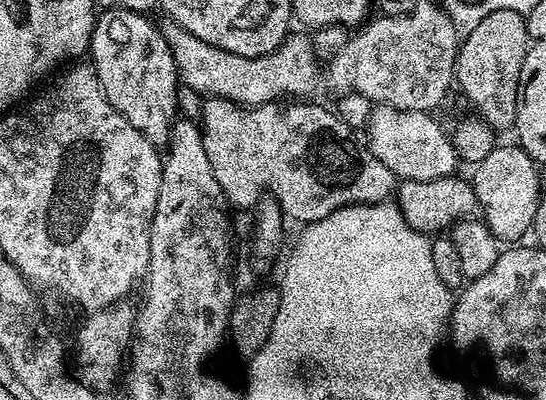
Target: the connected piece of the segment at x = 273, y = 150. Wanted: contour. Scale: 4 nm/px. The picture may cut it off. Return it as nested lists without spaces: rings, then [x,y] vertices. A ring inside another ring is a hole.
[[[207,98],[204,103],[201,129],[203,131],[205,152],[209,156],[213,176],[217,176],[217,184],[221,184],[223,197],[232,207],[234,207],[233,205],[254,207],[257,202],[255,190],[268,190],[266,193],[278,202],[280,209],[288,219],[296,218],[299,224],[306,224],[321,220],[346,206],[365,206],[369,202],[385,202],[392,197],[391,193],[394,192],[395,185],[397,185],[395,174],[389,172],[389,168],[385,168],[385,164],[381,164],[381,160],[377,160],[377,156],[373,156],[373,152],[368,150],[366,145],[359,143],[358,146],[354,142],[356,131],[352,127],[345,125],[334,109],[326,110],[323,106],[314,106],[311,100],[295,100],[290,104],[283,104],[291,106],[280,105],[278,101],[266,102],[264,106],[239,106],[236,102],[230,102],[224,98]]]

